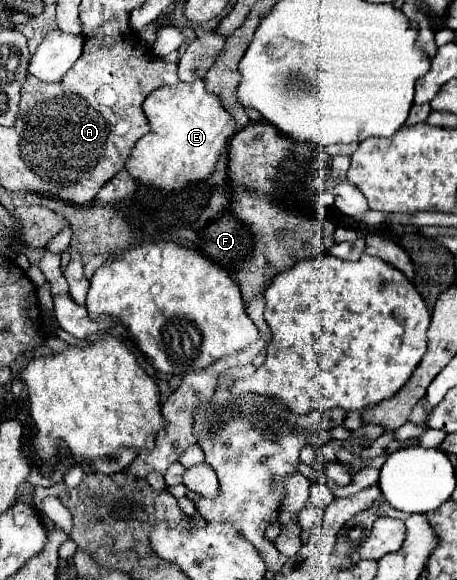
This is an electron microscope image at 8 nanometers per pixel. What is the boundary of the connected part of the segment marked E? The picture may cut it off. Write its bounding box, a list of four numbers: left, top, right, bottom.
[123,79,235,191]

